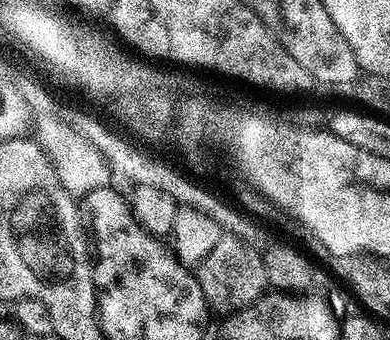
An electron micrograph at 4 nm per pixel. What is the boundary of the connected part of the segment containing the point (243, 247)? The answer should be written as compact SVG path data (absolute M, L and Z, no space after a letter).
M224 234L212 255L201 265L198 277L202 296L213 315L236 314L239 310L254 305L263 296L264 290L269 289L264 259L251 248L253 247L247 241L238 239L233 234Z

